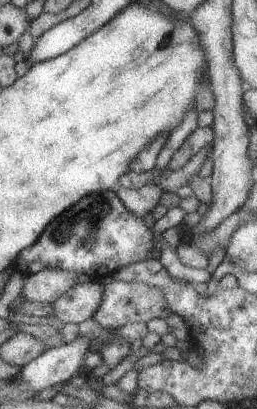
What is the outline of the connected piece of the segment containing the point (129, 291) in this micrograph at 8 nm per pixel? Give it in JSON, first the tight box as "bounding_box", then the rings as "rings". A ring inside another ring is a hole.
{"bounding_box":[93,280,172,330],"rings":[[[113,280],[104,288],[102,306],[96,310],[93,319],[100,323],[102,328],[114,330],[128,323],[148,324],[149,320],[165,319],[172,314],[168,302],[164,300],[164,294],[160,288],[150,284],[124,282]]]}

